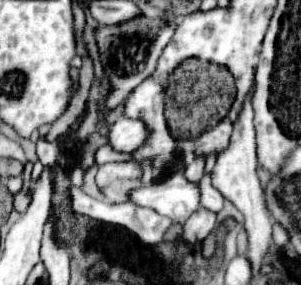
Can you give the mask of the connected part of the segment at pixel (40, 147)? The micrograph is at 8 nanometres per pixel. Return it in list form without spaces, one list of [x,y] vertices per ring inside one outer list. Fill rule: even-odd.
[[[41,135],[37,139],[37,157],[39,161],[45,165],[45,167],[51,167],[55,171],[55,157],[59,153],[59,147],[57,143],[51,143],[45,139],[45,135]]]

